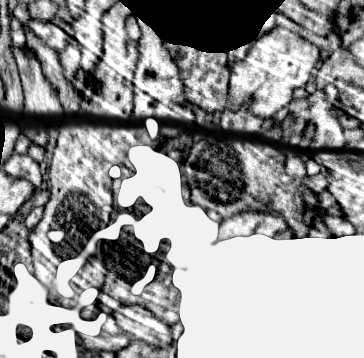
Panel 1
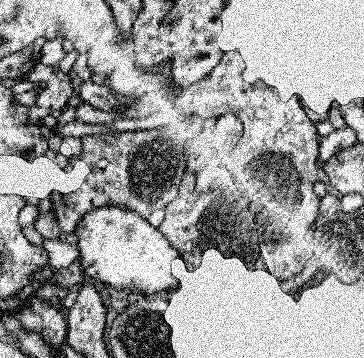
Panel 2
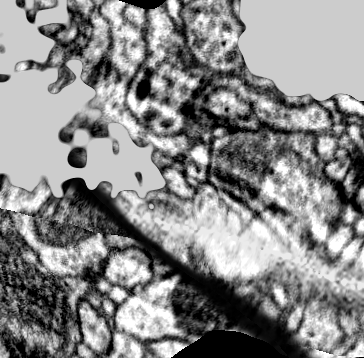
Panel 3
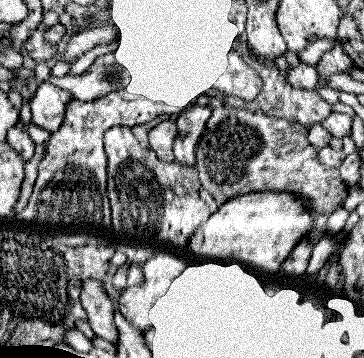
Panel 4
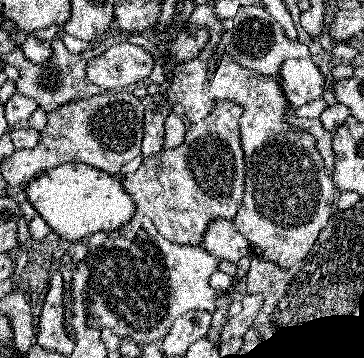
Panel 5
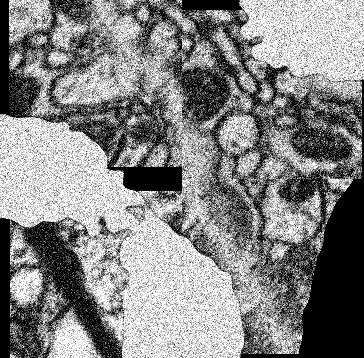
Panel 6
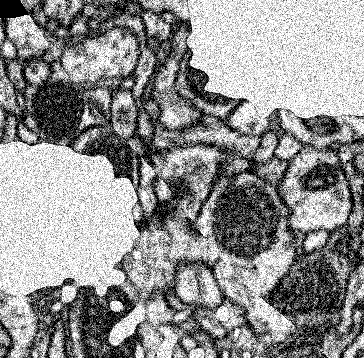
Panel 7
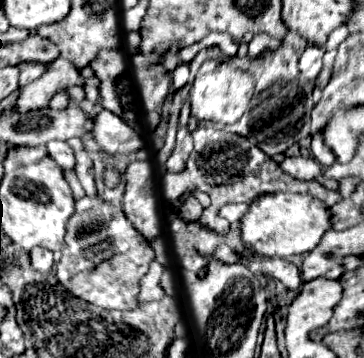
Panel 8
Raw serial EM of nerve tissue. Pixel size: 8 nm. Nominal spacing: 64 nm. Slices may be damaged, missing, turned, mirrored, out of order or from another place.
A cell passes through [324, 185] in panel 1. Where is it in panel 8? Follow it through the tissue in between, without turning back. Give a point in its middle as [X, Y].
[302, 169]

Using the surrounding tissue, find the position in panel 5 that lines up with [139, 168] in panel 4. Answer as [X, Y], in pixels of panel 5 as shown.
[205, 138]

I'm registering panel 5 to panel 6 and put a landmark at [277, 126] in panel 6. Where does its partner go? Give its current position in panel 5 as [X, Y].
[332, 75]

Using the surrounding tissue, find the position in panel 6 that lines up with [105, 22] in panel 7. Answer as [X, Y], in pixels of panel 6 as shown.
[102, 42]

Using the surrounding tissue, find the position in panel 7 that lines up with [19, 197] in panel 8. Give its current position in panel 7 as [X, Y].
[330, 187]

